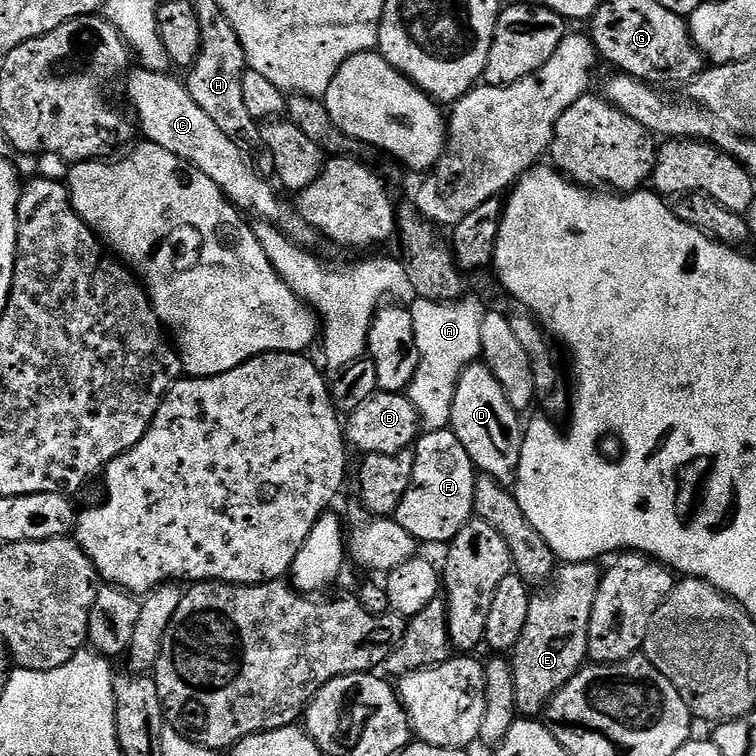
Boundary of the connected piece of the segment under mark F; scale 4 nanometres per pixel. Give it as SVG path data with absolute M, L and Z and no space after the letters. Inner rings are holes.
M450 428L423 433L412 451L415 458L413 478L394 519L419 543L448 544L475 515L478 471Z

